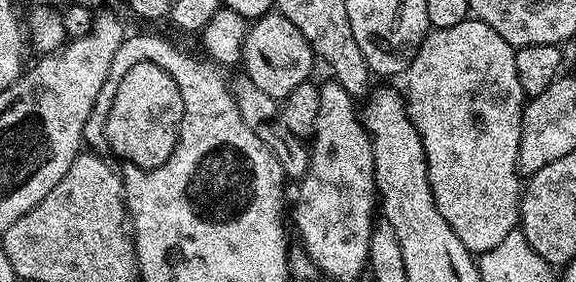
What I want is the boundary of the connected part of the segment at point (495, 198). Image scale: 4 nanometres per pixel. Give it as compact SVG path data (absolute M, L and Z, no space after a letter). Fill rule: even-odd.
M468 17L464 21L460 21L460 25L452 25L452 29L440 29L439 31L431 30L427 34L426 39L420 45L420 49L416 53L416 57L410 63L410 70L405 72L406 91L405 98L408 100L410 108L410 116L416 125L416 129L420 133L420 141L424 145L424 153L426 154L426 164L428 165L428 181L432 189L432 197L436 209L440 209L440 217L444 217L444 221L448 221L448 225L452 225L452 233L456 233L456 237L460 237L460 241L464 241L464 245L472 253L481 253L488 249L496 249L496 245L500 245L500 241L504 241L504 237L508 237L508 233L512 233L520 223L520 172L518 169L518 150L520 149L520 129L522 128L522 108L524 106L524 96L520 89L520 77L516 77L516 57L514 56L515 48L508 45L508 41L504 41L504 37L500 37L500 33L496 33L496 29L492 29L492 25L488 25L484 21Z

